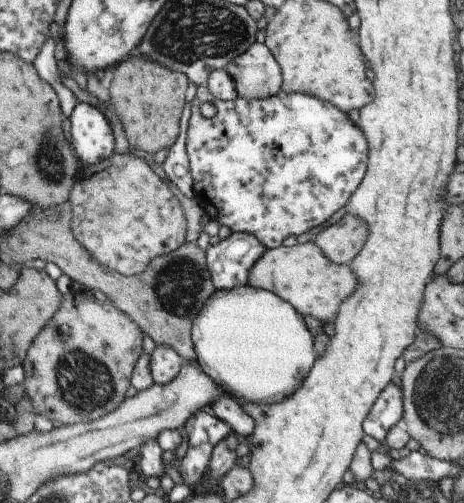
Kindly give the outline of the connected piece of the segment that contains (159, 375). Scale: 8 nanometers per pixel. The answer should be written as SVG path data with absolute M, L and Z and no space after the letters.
M158 344L150 359L151 374L156 384L167 384L171 382L179 373L184 359L178 352L169 345Z

